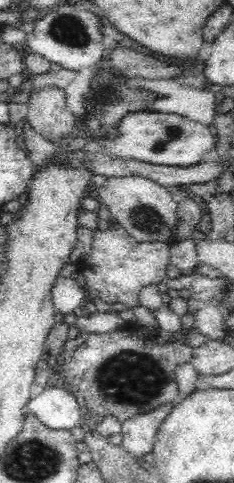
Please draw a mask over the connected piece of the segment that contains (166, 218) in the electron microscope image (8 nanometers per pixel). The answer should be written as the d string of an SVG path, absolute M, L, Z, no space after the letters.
M131 175L128 177L109 177L105 186L99 189L99 197L109 207L112 218L118 222L135 240L139 242L163 242L173 243L173 226L175 226L178 204L174 202L171 194L166 188L160 186L150 178Z

